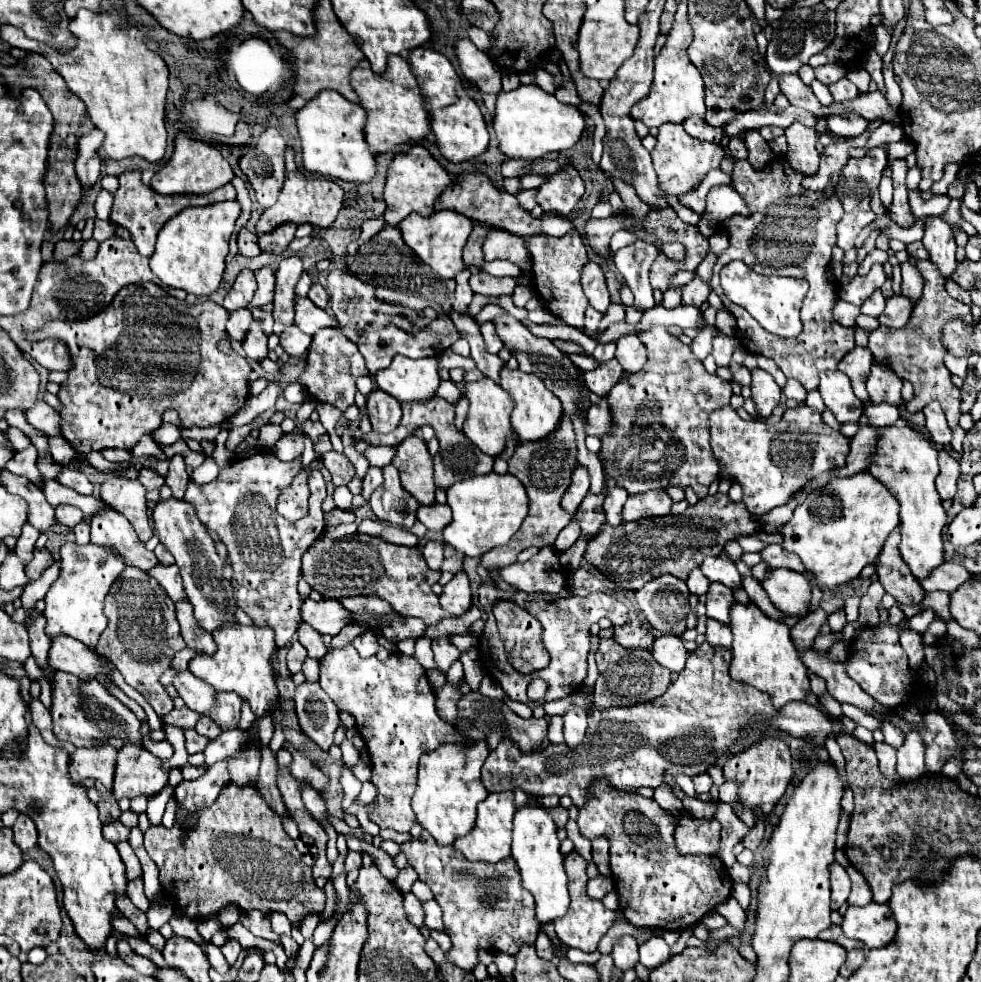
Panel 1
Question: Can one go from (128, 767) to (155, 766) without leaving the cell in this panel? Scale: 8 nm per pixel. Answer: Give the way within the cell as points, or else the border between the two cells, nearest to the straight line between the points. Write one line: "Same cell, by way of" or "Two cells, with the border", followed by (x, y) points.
Same cell, by way of (141, 767)

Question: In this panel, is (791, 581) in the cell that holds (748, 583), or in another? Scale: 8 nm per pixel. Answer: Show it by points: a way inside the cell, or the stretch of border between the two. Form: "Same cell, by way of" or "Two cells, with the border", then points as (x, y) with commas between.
Two cells, with the border (762, 583), (774, 606), (785, 613), (785, 616)

